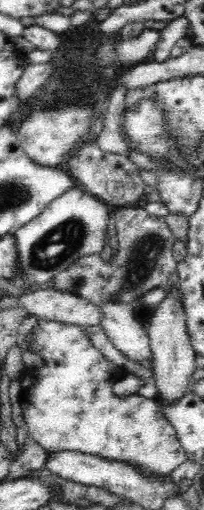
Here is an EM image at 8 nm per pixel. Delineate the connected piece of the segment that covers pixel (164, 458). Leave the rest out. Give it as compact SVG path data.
M39 318L38 324L27 334L25 343L28 351L41 357L42 366L22 372L19 380L22 389L19 403L28 427L28 436L44 450L77 450L108 460L139 464L165 477L174 467L187 460L175 428L164 418L154 399L144 398L139 394L126 398L117 398L114 395L113 385L128 373L110 362L92 344L86 327Z

